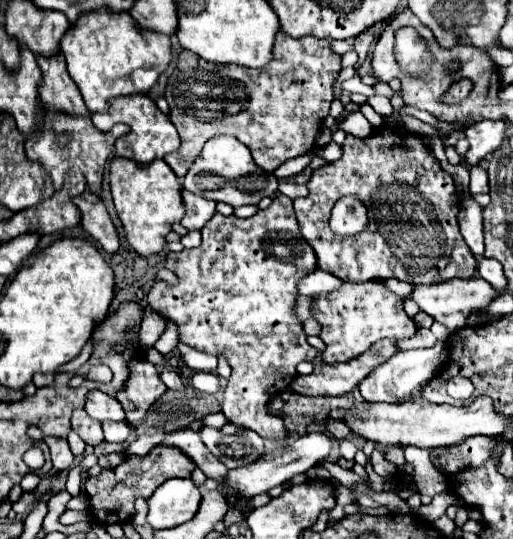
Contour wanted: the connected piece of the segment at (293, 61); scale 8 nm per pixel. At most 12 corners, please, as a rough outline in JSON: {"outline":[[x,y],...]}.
{"outline":[[279,31],[255,71],[179,53],[165,89],[181,147],[237,137],[267,173],[313,149],[341,57]]}

